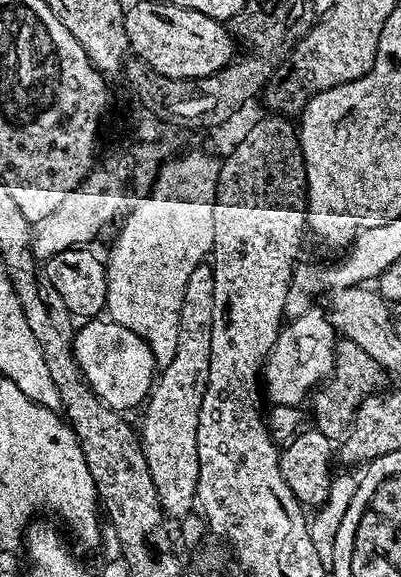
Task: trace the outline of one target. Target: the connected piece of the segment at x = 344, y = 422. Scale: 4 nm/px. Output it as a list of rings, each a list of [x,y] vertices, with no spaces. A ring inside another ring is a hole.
[[[340,339],[335,349],[335,369],[327,377],[325,383],[309,396],[309,405],[315,411],[313,428],[332,442],[342,441],[355,419],[355,411],[360,402],[376,391],[375,376],[383,376],[384,368],[365,354],[363,349],[347,339]],[[360,380],[360,381],[359,381]]]

